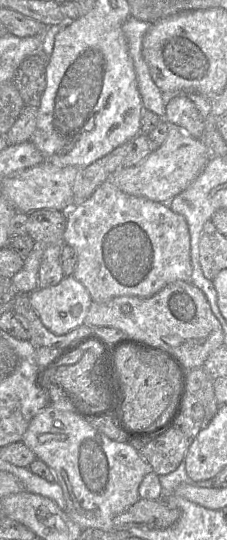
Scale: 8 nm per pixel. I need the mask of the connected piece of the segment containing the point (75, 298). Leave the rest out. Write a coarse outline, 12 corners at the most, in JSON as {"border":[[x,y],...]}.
{"border":[[73,275],[29,301],[57,336],[83,325],[92,304]]}

